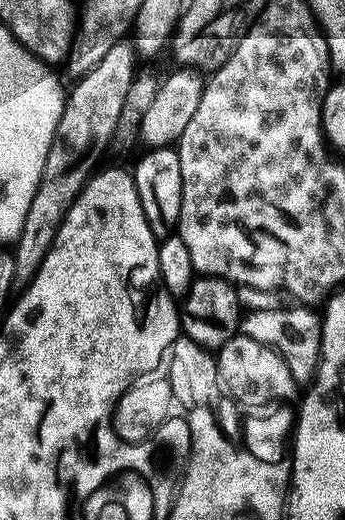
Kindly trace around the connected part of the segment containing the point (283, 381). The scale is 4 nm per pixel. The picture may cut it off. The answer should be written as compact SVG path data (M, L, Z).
M244 333L235 335L232 340L228 340L223 346L219 347L216 354L216 369L225 391L235 402L243 407L250 407L250 410L263 409L266 404L278 404L281 402L290 402L294 396L297 397L298 384L292 380L292 374L288 371L288 366L275 350L268 348L259 341L252 340Z

